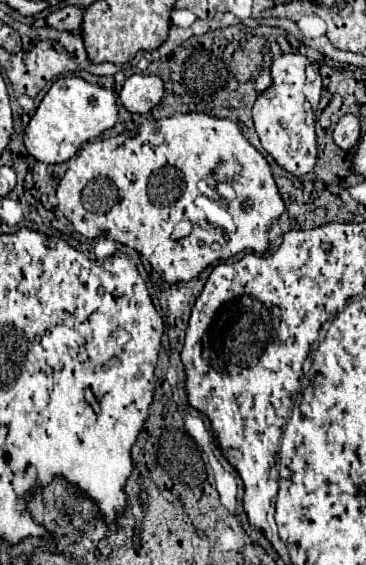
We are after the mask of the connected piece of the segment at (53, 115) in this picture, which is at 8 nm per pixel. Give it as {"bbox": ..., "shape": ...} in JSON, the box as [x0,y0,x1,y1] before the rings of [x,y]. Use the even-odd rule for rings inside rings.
{"bbox":[25,77,117,163],"shape":[[[61,77],[51,85],[31,117],[25,129],[25,147],[37,161],[63,163],[71,159],[85,141],[99,137],[115,123],[117,99],[113,91],[101,85],[91,85],[81,77]]]}

